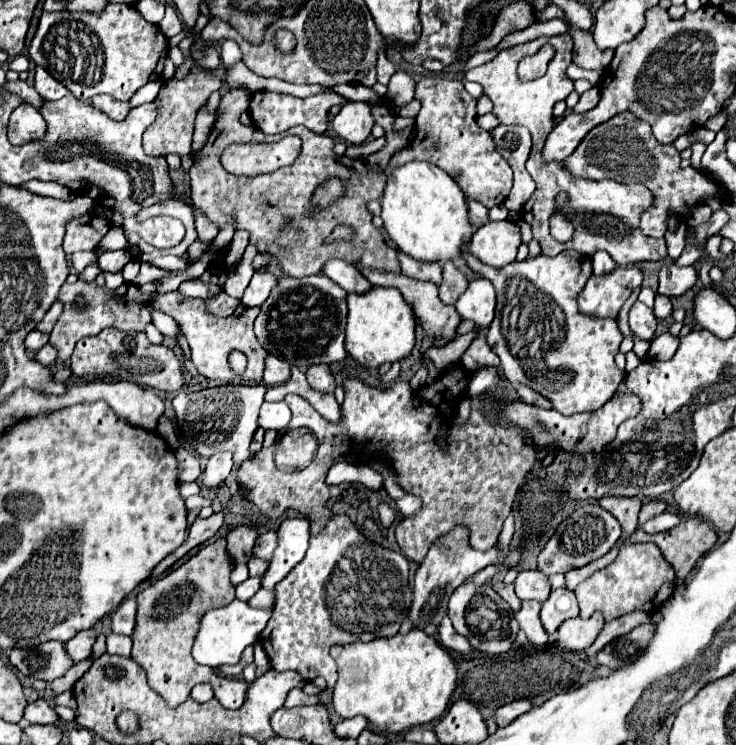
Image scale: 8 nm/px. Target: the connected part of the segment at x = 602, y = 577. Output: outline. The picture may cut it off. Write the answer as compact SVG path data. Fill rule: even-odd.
M623 544L619 548L619 556L613 564L609 564L605 570L595 572L591 578L581 582L575 590L575 596L579 600L581 618L589 618L593 612L601 612L605 616L605 622L611 622L619 616L631 614L635 610L643 612L657 612L665 600L669 600L675 592L675 572L669 566L669 562L661 556L661 550L653 544Z

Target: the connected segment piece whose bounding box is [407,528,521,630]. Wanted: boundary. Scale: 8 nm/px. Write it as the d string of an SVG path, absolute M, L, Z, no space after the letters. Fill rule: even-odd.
M455 528L451 530L447 536L443 536L437 544L433 544L433 548L429 550L427 558L419 564L417 572L415 572L415 582L413 582L413 604L409 610L409 620L413 622L413 628L427 628L427 626L437 626L441 624L441 618L447 614L447 600L451 596L451 592L469 576L473 576L475 572L483 570L489 564L503 564L503 566L513 566L519 562L521 550L513 550L507 556L499 556L497 548L491 548L489 552L479 552L479 550L471 550L469 542L467 542L467 530L465 528Z

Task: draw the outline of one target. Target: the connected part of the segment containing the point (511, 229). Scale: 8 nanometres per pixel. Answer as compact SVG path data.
M487 222L475 230L469 252L479 258L483 264L503 268L511 264L517 256L517 248L521 246L521 232L515 222Z

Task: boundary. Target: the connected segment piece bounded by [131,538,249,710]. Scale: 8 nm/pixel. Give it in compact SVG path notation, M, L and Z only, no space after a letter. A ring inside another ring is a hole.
M217 538L215 542L203 546L187 562L183 562L177 570L171 570L167 576L159 578L137 594L137 620L131 636L131 656L141 668L145 668L149 686L169 704L169 708L185 702L189 698L189 692L197 684L211 684L215 690L215 698L225 708L235 710L245 700L245 690L249 686L247 682L217 676L213 668L197 664L191 656L191 646L199 632L201 616L235 600L235 586L229 580L231 570L233 558L227 550L227 540Z

